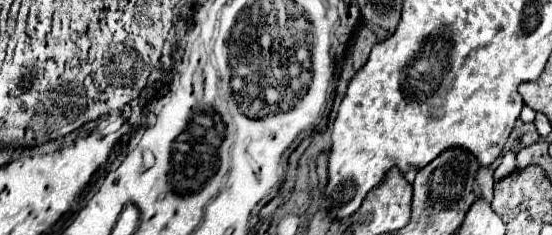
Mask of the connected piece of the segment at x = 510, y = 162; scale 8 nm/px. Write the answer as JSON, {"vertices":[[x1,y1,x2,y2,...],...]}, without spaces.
{"vertices":[[505,151,503,157,501,157,501,161,499,161,499,165,497,165,497,169,495,169,495,181,499,181,501,177,509,175,515,169,515,165,517,165,515,153,513,151]]}

